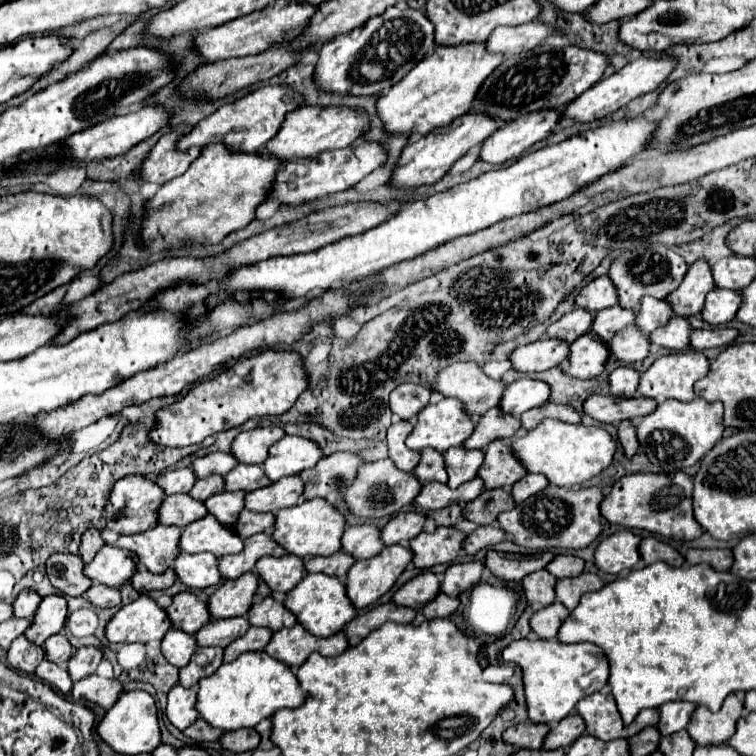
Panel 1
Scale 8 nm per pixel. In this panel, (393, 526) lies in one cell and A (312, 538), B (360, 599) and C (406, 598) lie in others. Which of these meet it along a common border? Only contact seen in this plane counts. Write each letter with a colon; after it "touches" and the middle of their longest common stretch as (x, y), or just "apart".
A: apart
B: touches (396, 543)
C: apart

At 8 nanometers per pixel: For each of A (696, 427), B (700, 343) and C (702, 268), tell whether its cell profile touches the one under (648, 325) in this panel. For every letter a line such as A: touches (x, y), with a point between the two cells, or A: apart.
A: apart
B: apart
C: touches (670, 305)

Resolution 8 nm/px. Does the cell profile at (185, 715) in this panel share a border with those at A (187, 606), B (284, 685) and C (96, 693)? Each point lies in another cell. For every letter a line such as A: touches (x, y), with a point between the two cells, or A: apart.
A: apart
B: touches (196, 703)
C: apart

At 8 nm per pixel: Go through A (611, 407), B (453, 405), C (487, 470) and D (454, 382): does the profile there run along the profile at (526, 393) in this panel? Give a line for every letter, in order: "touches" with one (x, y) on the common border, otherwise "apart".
A: apart
B: apart
C: apart
D: touches (503, 394)

